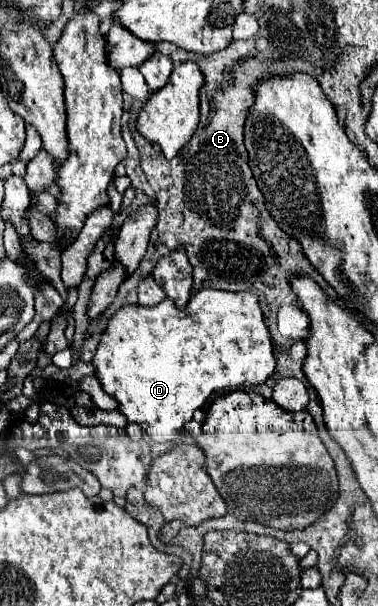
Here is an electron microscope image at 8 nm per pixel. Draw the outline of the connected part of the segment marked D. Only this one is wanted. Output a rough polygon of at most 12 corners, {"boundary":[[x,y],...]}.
{"boundary":[[257,295],[121,307],[93,367],[127,421],[179,439],[213,391],[265,383]]}

